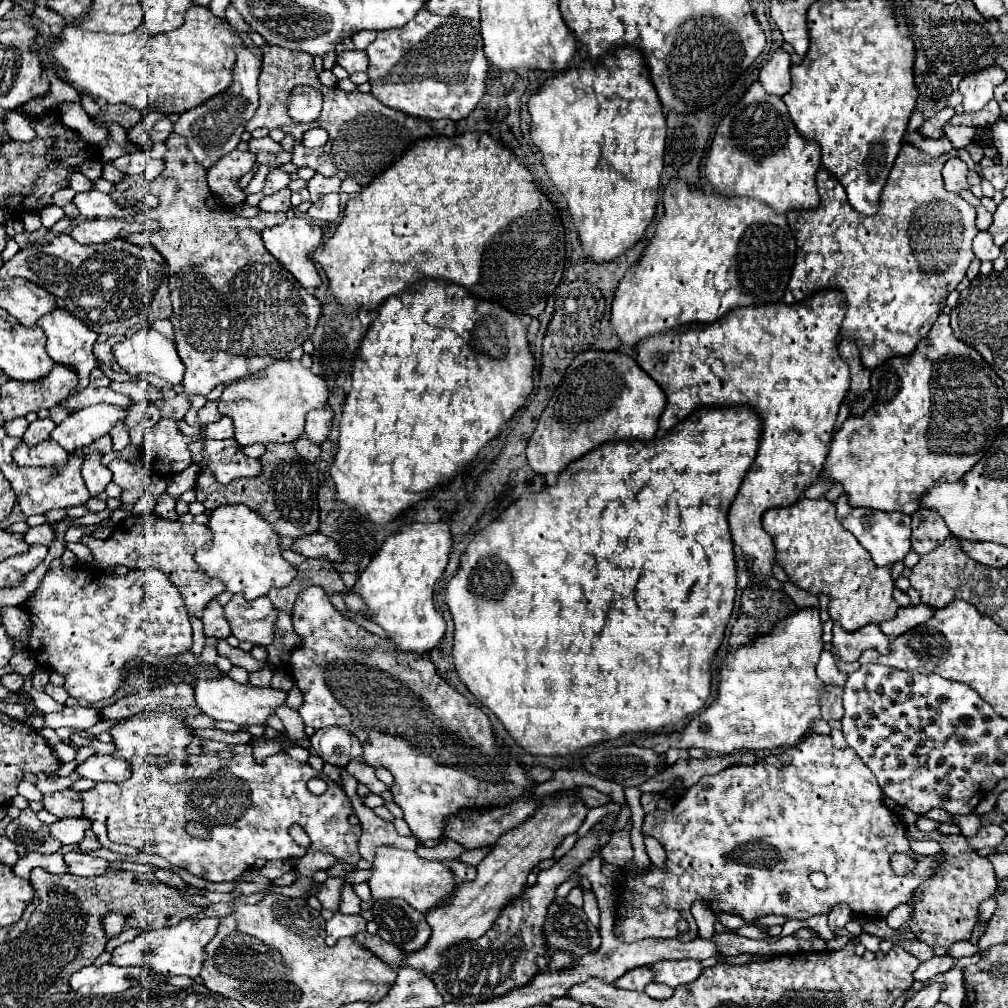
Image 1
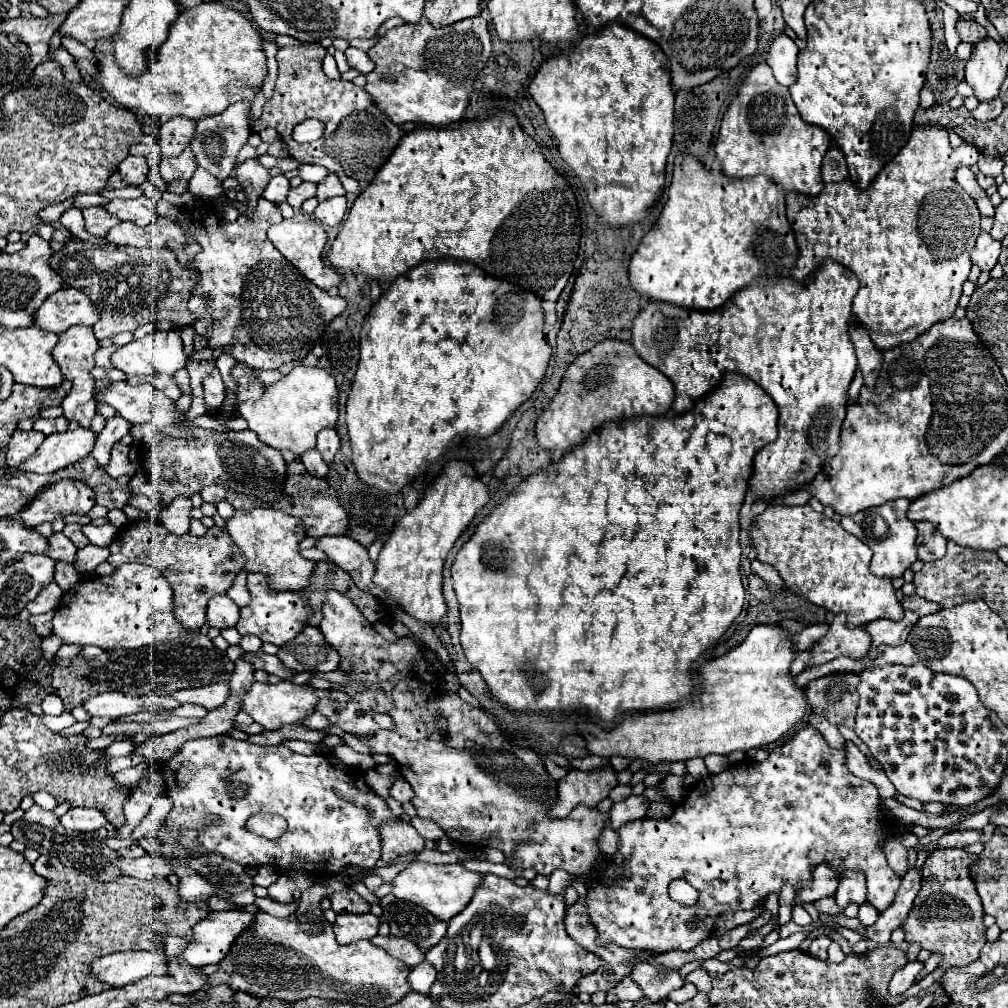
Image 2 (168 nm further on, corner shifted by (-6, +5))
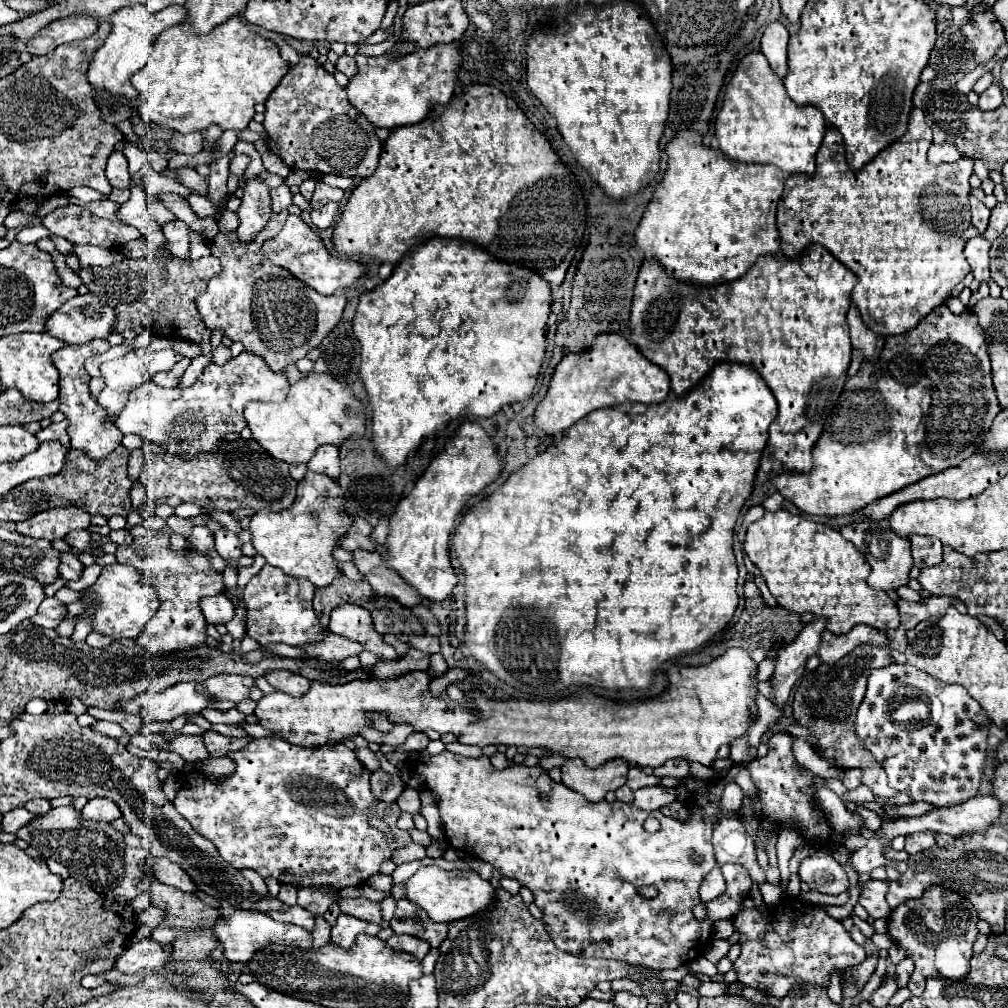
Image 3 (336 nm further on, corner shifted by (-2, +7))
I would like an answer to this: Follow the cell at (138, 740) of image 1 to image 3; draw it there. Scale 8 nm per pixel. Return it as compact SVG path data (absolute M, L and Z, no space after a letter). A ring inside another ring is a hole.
M278 736L274 738L262 738L262 740L252 740L246 748L238 750L238 752L228 752L226 754L234 764L236 764L236 770L234 774L226 776L226 778L214 778L210 774L204 774L204 772L198 772L198 770L186 770L184 772L184 786L180 788L180 792L176 794L174 798L174 808L192 824L192 828L202 834L204 838L208 838L214 846L218 846L222 858L232 864L234 868L252 868L256 870L260 876L272 876L276 878L280 884L296 884L298 888L302 886L332 886L334 890L340 890L344 886L360 886L364 884L370 876L378 874L380 872L380 864L392 856L392 850L400 848L400 846L406 846L410 842L410 834L406 830L398 830L396 826L396 820L400 816L400 808L396 802L388 804L388 802L376 802L376 798L372 796L370 792L370 770L366 770L354 756L354 752L350 748L346 748L344 744L336 744L336 746L318 746L318 748L302 748L302 746L294 746ZM376 806L376 814L390 826L390 830L394 832L394 840L386 840L384 832L372 828L364 816L364 812L368 808L374 808Z

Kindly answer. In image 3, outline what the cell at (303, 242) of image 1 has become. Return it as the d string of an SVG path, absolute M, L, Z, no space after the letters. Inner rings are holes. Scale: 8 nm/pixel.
M290 214L286 218L286 224L282 226L282 230L272 238L266 240L262 246L264 254L270 258L272 264L278 264L286 270L290 270L296 278L300 278L302 282L306 282L310 288L314 288L320 294L334 294L340 288L348 288L356 282L356 278L360 278L362 274L362 264L354 262L354 264L344 264L344 260L334 258L328 254L322 238L300 218Z

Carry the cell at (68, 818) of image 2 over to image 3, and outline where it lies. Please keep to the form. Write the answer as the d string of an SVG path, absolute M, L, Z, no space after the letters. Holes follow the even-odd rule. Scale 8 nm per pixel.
M92 798L86 802L86 806L82 808L82 818L84 820L96 820L96 822L112 822L116 818L120 818L120 810L114 802L104 800L104 798Z

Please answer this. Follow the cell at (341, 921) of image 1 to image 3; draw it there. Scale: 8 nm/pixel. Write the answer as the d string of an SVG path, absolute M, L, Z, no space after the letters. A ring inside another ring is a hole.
M340 914L336 924L332 926L332 942L340 944L342 948L350 948L358 934L372 934L374 936L378 932L380 932L380 924L376 924L376 922L366 922L366 920L348 916L348 914Z

